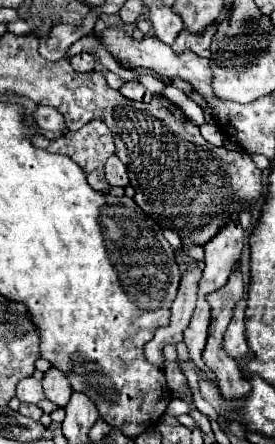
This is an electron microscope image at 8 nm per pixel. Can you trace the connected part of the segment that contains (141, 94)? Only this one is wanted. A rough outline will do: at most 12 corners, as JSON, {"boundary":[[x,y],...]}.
{"boundary":[[125,83],[119,93],[131,101],[149,103],[141,83]]}

